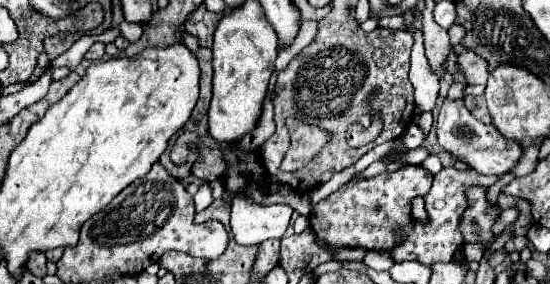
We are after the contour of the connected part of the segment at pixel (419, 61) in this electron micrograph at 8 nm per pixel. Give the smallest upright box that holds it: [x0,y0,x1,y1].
[409,31,439,111]

